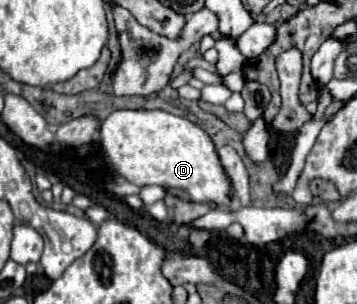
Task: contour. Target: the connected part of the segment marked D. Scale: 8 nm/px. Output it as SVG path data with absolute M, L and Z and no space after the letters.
M115 110L103 120L99 136L109 162L129 182L137 186L157 184L173 196L179 194L179 198L199 204L231 206L231 182L221 166L215 144L191 120L165 110Z

